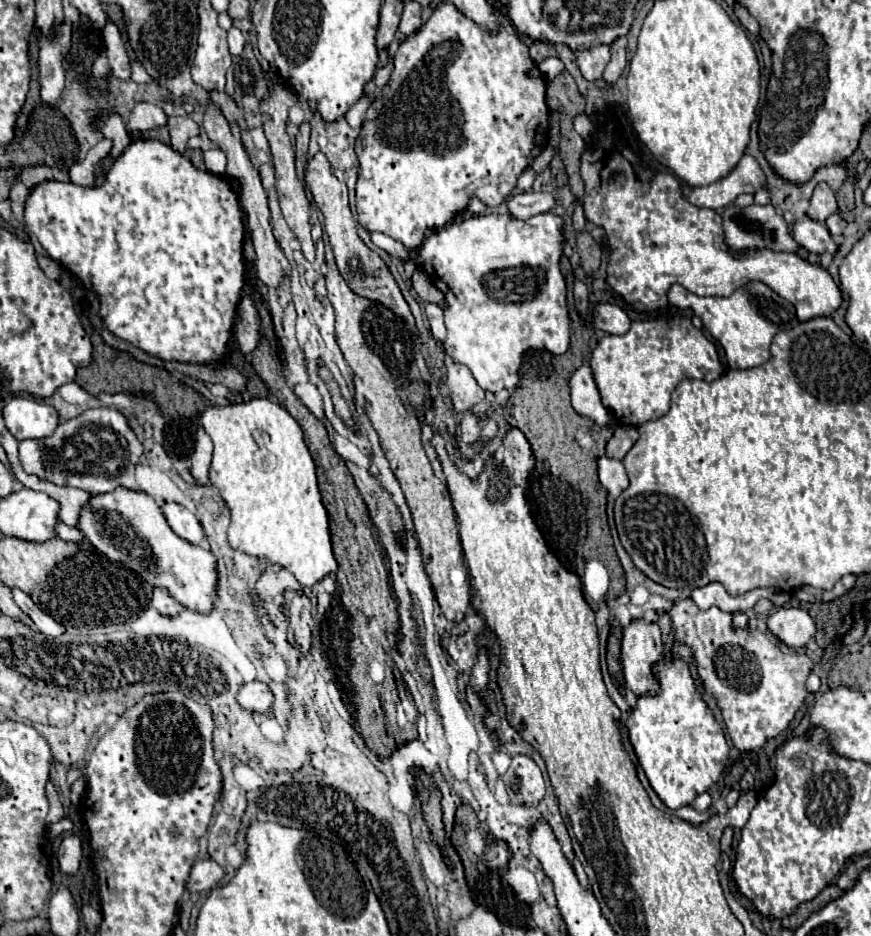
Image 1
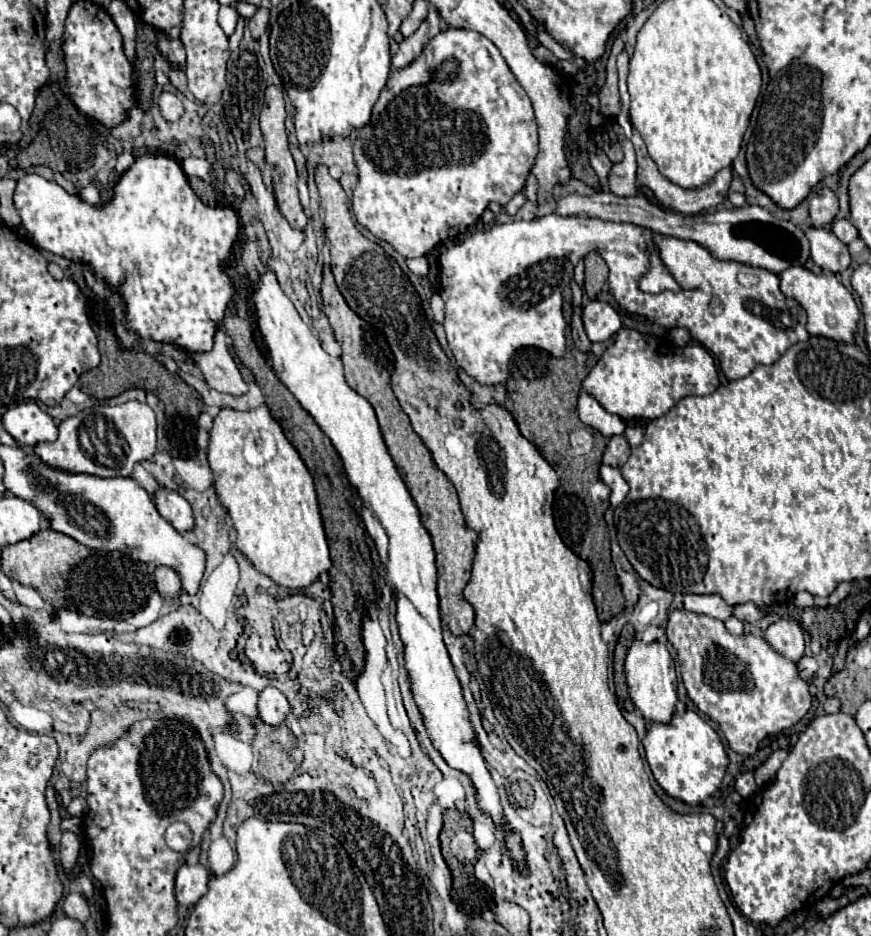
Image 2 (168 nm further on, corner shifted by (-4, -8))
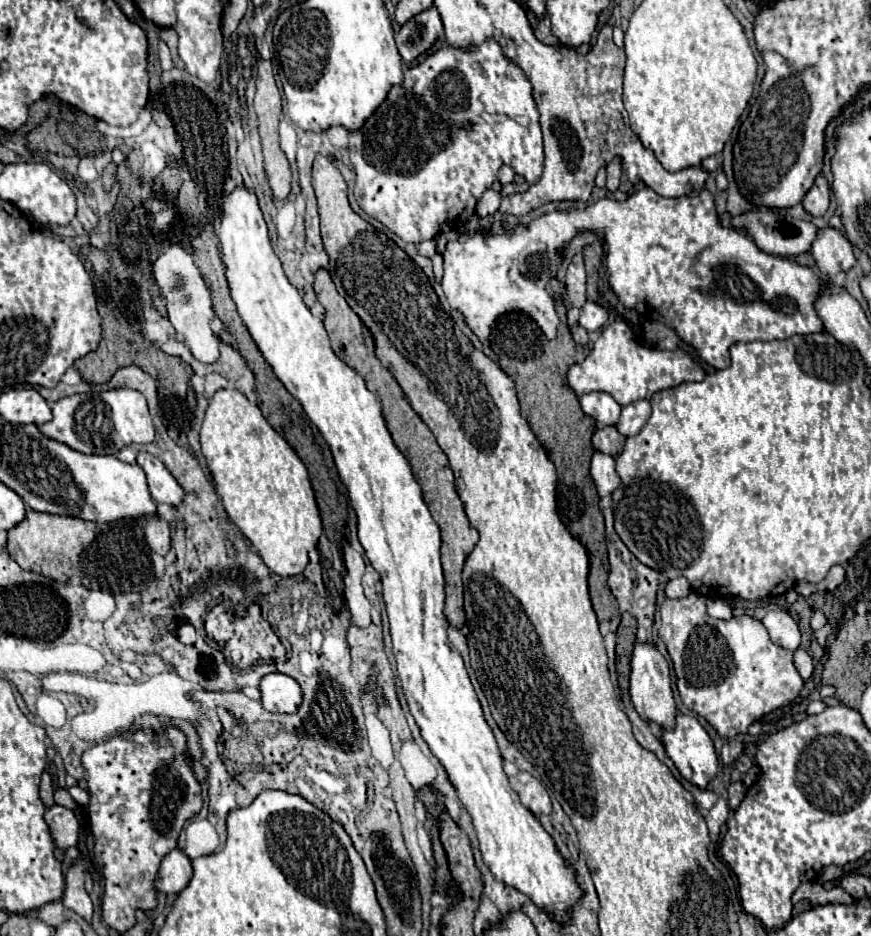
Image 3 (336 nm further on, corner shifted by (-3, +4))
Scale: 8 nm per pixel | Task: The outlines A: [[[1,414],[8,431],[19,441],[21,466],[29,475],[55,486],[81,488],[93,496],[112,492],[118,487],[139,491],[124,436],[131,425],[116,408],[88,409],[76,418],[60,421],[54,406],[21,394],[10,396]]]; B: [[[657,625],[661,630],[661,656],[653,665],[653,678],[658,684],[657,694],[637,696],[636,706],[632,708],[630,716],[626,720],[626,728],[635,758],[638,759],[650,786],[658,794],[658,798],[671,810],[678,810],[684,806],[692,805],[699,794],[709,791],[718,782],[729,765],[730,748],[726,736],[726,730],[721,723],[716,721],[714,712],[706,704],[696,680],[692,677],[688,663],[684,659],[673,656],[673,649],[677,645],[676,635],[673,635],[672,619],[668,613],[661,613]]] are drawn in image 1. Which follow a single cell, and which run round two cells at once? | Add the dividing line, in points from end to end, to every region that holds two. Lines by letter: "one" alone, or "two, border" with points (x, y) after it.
A: two, border (61, 421), (53, 432), (46, 437), (27, 438), (19, 441)
B: one

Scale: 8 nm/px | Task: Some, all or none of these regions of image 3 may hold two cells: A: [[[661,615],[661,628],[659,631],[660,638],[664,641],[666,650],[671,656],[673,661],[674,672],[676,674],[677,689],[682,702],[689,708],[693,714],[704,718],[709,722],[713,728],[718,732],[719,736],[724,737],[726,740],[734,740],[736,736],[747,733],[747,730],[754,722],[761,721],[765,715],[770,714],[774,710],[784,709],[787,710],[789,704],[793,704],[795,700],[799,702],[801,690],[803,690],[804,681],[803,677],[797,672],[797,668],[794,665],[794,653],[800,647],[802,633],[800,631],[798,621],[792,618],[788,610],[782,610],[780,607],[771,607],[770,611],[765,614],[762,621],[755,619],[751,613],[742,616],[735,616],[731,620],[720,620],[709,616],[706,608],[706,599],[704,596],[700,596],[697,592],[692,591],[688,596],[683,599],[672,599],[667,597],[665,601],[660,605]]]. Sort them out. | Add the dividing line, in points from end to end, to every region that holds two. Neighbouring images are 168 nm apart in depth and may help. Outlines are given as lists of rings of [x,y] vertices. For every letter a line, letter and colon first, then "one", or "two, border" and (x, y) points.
A: two, border (762, 621), (768, 636), (775, 643), (793, 653)

